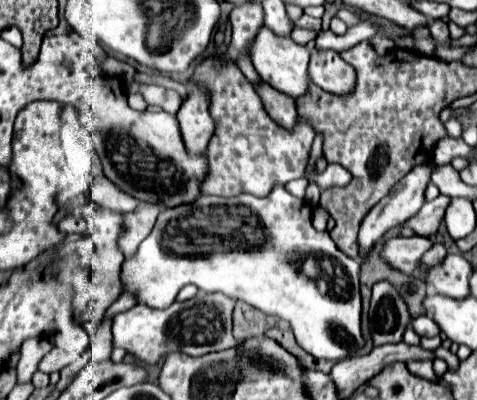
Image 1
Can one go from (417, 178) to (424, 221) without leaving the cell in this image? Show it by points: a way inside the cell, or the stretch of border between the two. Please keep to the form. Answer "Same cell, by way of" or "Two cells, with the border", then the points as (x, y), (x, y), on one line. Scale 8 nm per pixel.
Two cells, with the border (385, 239), (385, 234), (388, 231), (416, 216), (426, 201)

